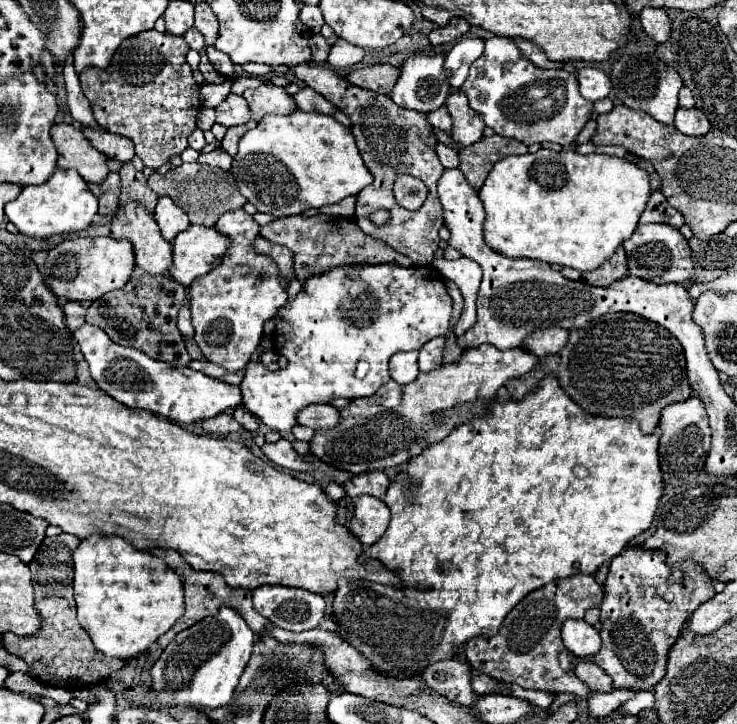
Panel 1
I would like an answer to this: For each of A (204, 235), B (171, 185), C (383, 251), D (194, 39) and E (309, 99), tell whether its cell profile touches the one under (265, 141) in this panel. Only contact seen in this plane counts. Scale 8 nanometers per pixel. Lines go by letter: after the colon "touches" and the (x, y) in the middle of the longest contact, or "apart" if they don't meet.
A: apart
B: touches (238, 186)
C: touches (287, 216)
D: apart
E: touches (314, 111)

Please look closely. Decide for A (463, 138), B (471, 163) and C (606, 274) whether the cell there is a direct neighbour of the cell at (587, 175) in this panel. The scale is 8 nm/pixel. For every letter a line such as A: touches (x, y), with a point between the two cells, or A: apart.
A: apart
B: touches (496, 162)
C: touches (596, 268)

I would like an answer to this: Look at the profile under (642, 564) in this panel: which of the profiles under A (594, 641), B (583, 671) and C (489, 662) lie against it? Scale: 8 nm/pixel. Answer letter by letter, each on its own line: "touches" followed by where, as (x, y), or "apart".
A: touches (601, 643)
B: touches (604, 671)
C: touches (602, 596)

